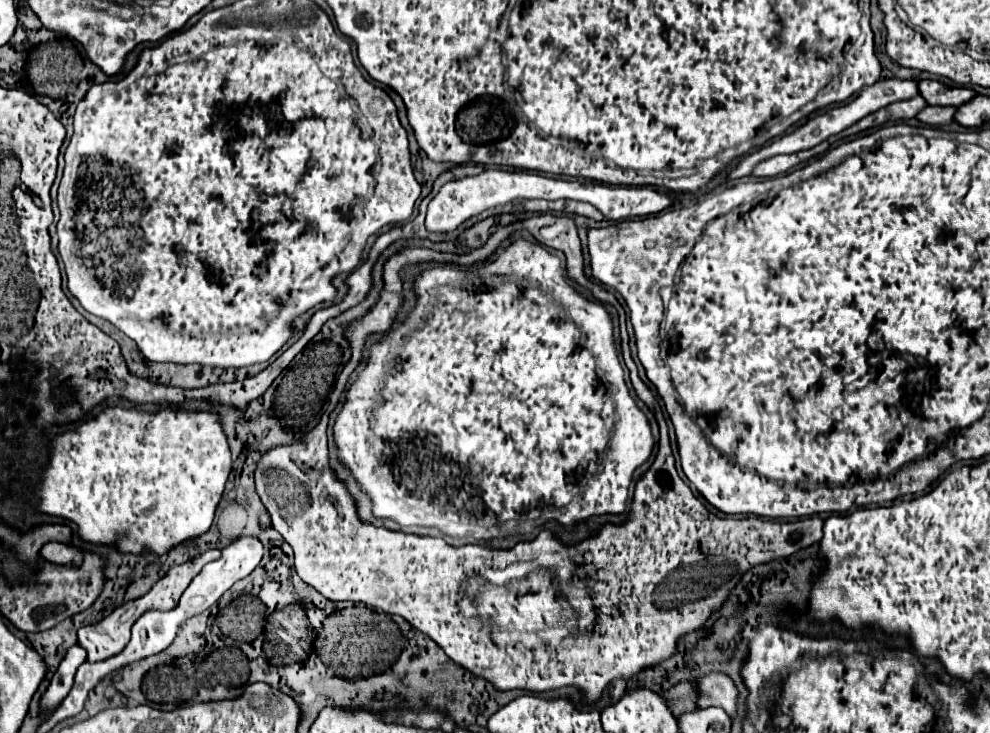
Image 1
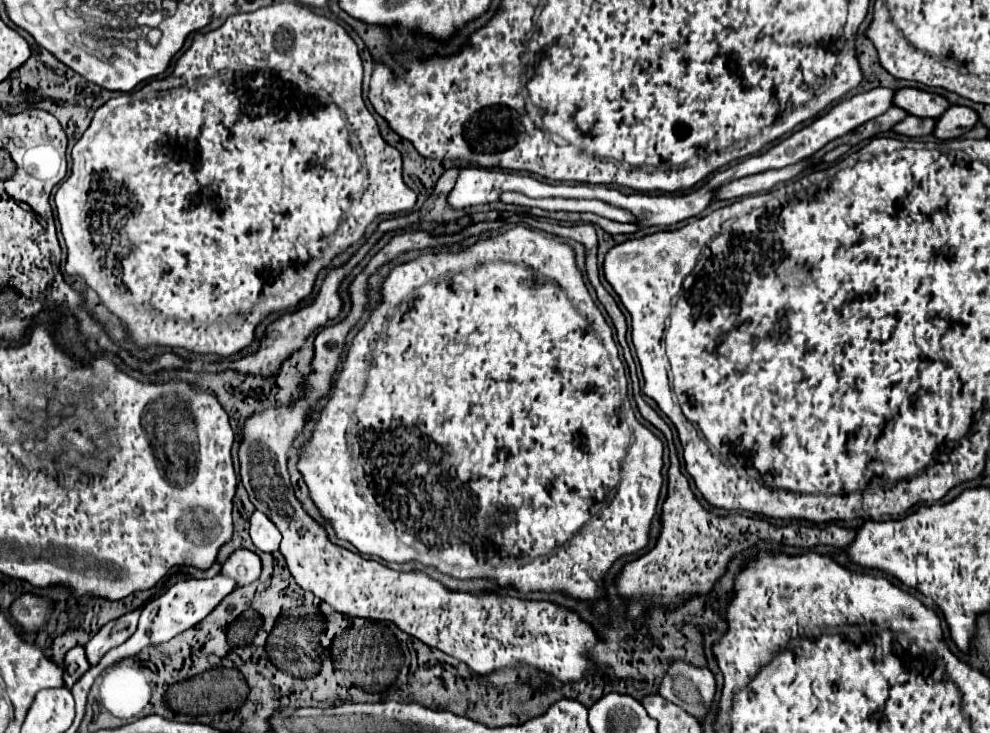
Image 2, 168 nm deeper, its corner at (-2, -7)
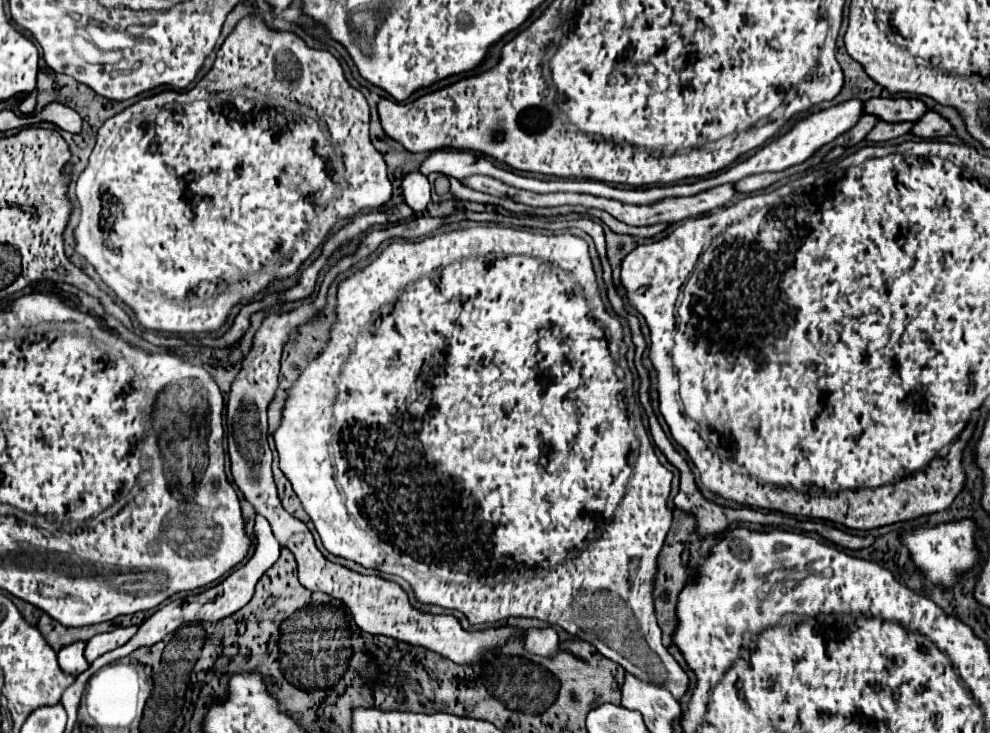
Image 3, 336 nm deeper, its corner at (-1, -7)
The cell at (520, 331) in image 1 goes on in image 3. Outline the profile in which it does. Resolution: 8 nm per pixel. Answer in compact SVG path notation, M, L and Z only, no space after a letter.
M482 222L463 230L429 236L423 242L395 242L367 268L339 284L337 322L331 332L331 342L289 390L281 426L275 432L279 466L293 484L293 490L305 512L311 516L323 546L331 554L349 558L365 568L397 574L413 586L417 600L423 604L457 608L471 624L493 624L503 622L509 616L529 616L541 618L551 626L561 626L577 636L583 634L583 630L575 630L575 626L599 622L599 614L615 614L615 602L623 598L623 602L631 606L639 642L635 642L635 646L623 646L623 650L615 650L615 646L599 646L599 652L621 664L635 678L663 686L675 700L681 700L689 692L691 680L687 670L677 664L661 642L661 628L655 620L651 596L657 568L655 558L671 526L667 496L673 474L659 462L649 434L641 424L641 408L633 396L625 350L621 324L607 314L601 302L587 242L571 232L553 234Z

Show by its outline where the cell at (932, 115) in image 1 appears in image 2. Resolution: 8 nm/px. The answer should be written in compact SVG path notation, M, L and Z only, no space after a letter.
M906 116L902 122L898 122L892 128L892 132L902 134L902 136L910 136L910 138L916 138L916 136L932 134L934 124L936 124L934 118L914 118L914 116Z

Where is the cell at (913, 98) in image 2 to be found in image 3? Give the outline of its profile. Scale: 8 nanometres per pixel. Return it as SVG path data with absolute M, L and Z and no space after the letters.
M871 98L865 102L865 112L885 122L917 122L927 106L917 98Z

